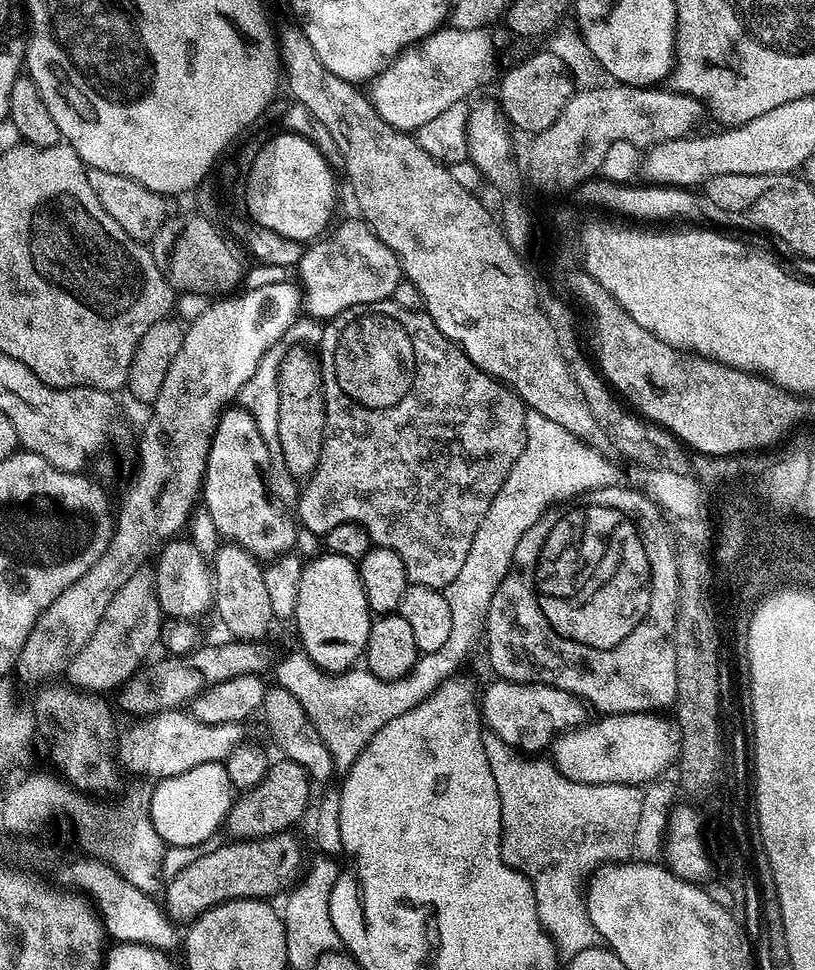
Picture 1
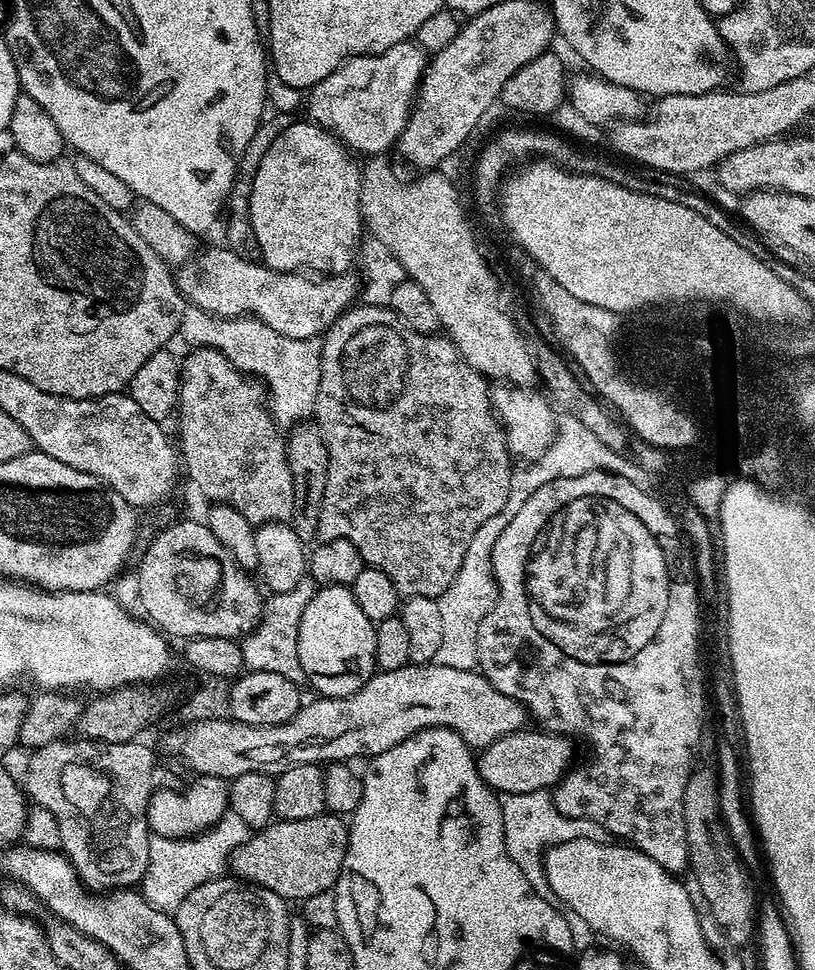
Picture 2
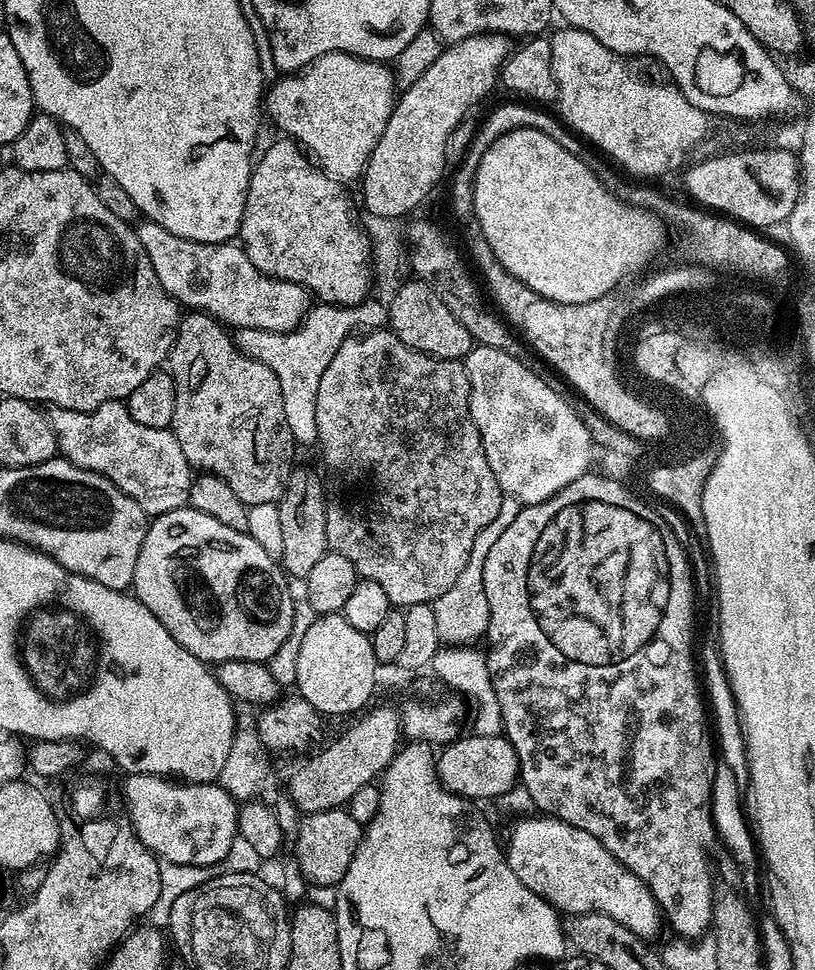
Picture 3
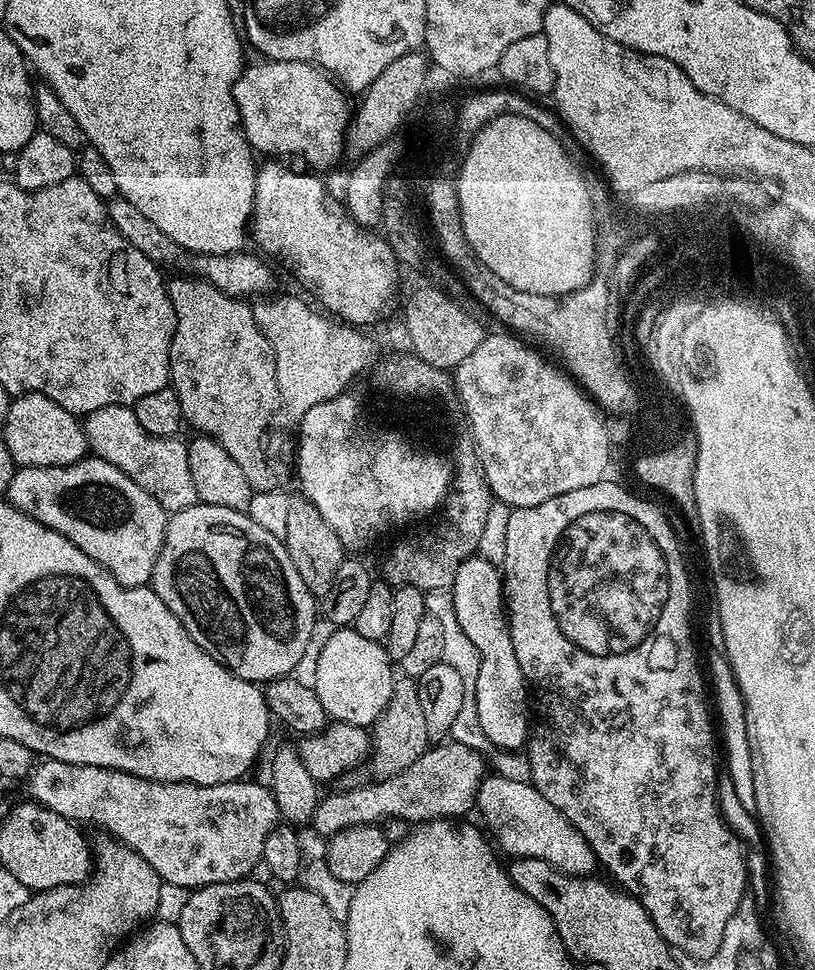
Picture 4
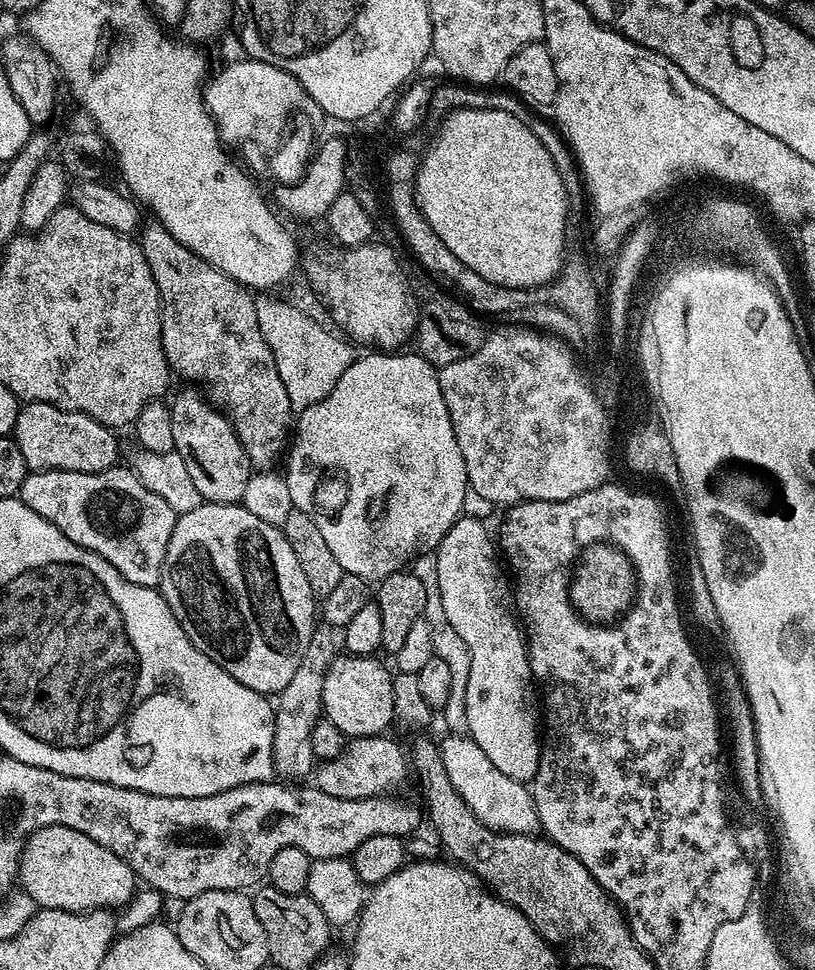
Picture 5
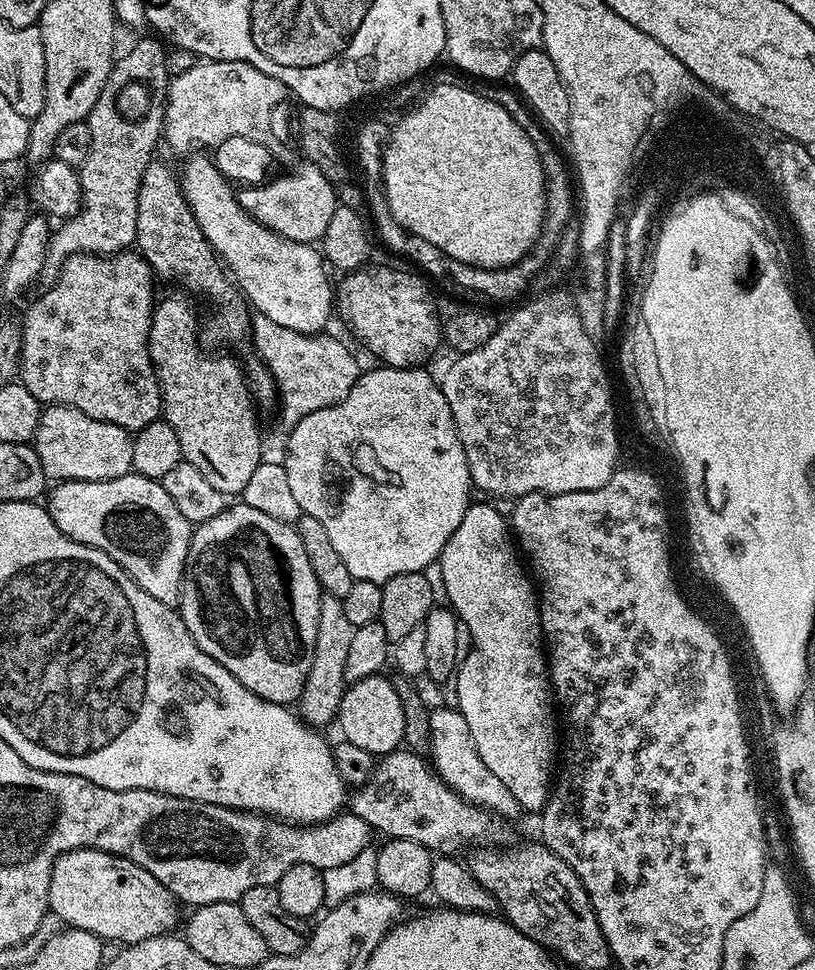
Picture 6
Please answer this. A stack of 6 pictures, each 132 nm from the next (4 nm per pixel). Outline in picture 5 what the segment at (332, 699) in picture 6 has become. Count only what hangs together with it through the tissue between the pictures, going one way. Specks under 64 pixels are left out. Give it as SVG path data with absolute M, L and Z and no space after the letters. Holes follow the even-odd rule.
M328 626L317 627L312 632L310 645L302 658L302 666L294 672L294 677L278 694L273 720L275 722L274 742L272 743L273 771L281 779L288 782L298 782L300 778L313 773L316 759L312 750L311 732L313 725L321 719L323 713L322 686L328 667L338 655L338 638L333 629Z

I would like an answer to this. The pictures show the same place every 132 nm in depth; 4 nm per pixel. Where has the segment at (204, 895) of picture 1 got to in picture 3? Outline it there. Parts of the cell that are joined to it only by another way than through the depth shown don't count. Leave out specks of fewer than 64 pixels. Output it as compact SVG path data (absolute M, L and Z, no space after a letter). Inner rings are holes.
M331 808L325 812L314 812L303 817L295 833L296 852L294 859L309 885L339 885L341 878L350 870L354 856L364 838L364 828L344 808Z

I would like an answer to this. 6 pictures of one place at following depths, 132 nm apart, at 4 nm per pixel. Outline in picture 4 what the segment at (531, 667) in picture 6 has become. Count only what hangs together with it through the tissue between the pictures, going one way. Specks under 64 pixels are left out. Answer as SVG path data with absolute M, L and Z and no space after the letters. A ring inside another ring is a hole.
M471 556L458 566L450 591L461 631L477 646L481 658L474 689L479 722L489 742L497 749L520 750L530 735L530 688L522 674L522 666L518 666L518 654L514 654L514 642L510 638L501 569L483 560L482 556Z

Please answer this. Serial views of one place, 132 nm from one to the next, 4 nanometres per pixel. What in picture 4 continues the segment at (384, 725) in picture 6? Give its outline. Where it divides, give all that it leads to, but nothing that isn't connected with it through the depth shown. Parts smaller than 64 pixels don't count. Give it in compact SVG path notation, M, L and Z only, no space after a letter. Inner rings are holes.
M340 626L333 632L336 633L321 646L316 656L315 692L333 721L367 729L376 723L392 697L393 661L388 659L381 641L362 638L355 627Z

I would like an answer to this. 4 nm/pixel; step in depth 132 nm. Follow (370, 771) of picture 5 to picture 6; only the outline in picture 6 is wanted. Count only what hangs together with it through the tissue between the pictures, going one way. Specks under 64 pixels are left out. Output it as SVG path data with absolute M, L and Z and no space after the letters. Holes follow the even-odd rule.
M397 750L379 757L371 778L351 793L350 812L377 833L385 832L385 837L418 842L433 854L450 857L455 857L456 851L467 844L484 846L495 841L492 839L499 834L501 824L488 809L463 800L436 775L423 755L411 750Z

